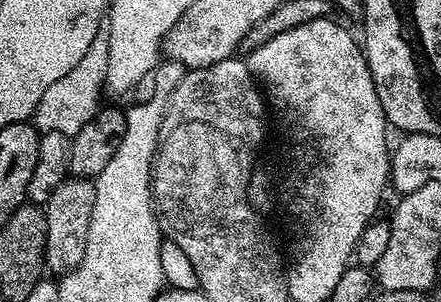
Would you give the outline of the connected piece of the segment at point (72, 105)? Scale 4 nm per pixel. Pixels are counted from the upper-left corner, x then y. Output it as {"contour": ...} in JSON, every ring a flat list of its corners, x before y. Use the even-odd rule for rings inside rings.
{"contour":[[103,21,89,50,82,60,69,72,62,75,53,86,48,87,32,116,32,123,39,132,59,131,71,137,82,129,99,112,103,96,107,60,109,59,109,25]]}

